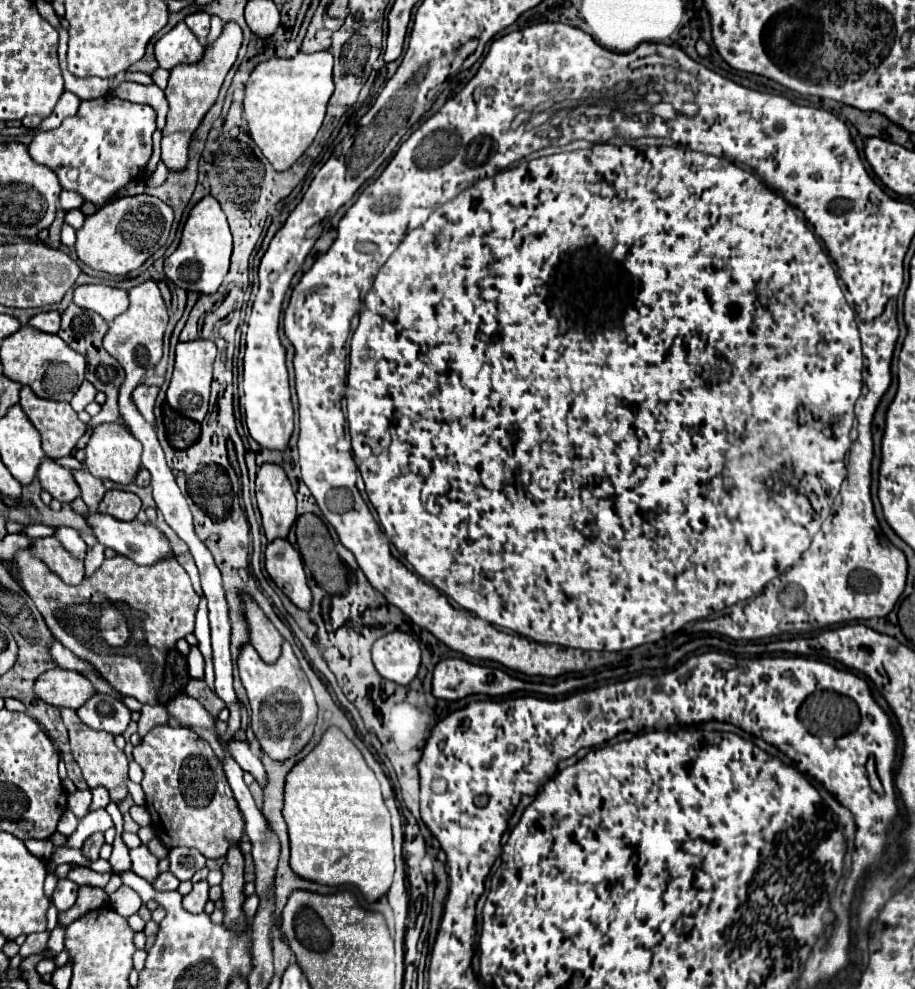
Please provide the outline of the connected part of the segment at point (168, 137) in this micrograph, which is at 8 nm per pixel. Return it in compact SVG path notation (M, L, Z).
M227 23L223 27L223 33L219 35L219 39L211 47L207 47L205 59L201 63L177 65L171 71L169 85L165 89L165 95L169 101L169 113L167 113L167 125L163 129L163 139L161 139L161 161L165 163L165 167L169 171L179 173L187 167L189 141L191 141L193 133L197 131L197 127L201 125L207 111L217 101L219 89L225 81L225 75L229 73L229 69L233 67L233 63L237 59L241 39L243 39L243 35L241 35L241 29L237 27L237 23Z

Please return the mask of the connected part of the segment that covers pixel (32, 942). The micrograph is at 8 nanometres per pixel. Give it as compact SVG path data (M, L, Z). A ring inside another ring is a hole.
M33 933L33 935L29 935L27 941L21 945L19 955L21 955L23 959L29 957L29 955L37 955L37 953L41 953L41 951L45 949L45 945L47 945L47 933Z

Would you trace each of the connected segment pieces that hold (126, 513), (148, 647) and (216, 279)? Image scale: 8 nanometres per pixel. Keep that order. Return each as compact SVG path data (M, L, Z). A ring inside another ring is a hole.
M107 491L103 501L99 503L97 511L103 515L111 515L119 521L131 521L137 517L141 509L141 499L133 493L125 493L125 491Z
M29 549L19 551L13 557L13 565L17 569L21 589L33 599L35 607L43 615L49 631L57 641L61 641L79 659L91 663L117 693L135 697L147 705L157 703L157 691L163 685L167 653L175 649L175 643L179 639L183 639L187 633L193 633L195 613L199 605L199 595L193 591L187 571L177 563L175 557L169 559L169 563L137 567L137 563L131 559L117 555L113 559L105 559L103 565L91 577L85 577L79 585L65 585L61 577L49 571L49 567L39 557L33 557Z
M203 197L189 213L177 251L165 259L165 275L181 289L215 293L223 277L227 275L231 247L233 241L231 241L231 233L223 209L219 207L217 199Z

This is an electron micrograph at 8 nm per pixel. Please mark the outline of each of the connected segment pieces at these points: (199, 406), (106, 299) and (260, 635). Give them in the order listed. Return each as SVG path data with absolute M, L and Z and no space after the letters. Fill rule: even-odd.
M197 339L197 341L177 345L175 371L171 377L171 385L167 389L167 401L175 411L179 411L181 415L185 415L193 421L203 421L203 417L207 415L211 371L213 371L215 355L217 355L217 347L213 341L207 341L207 339ZM197 365L209 365L209 375L203 375Z
M81 285L75 289L73 301L79 307L93 309L107 323L113 323L113 319L129 307L127 291L109 285Z
M245 595L245 611L247 623L251 627L251 645L265 663L275 663L281 655L283 645L281 633L273 627L273 623L265 617L265 613L257 607L257 603L249 595Z

